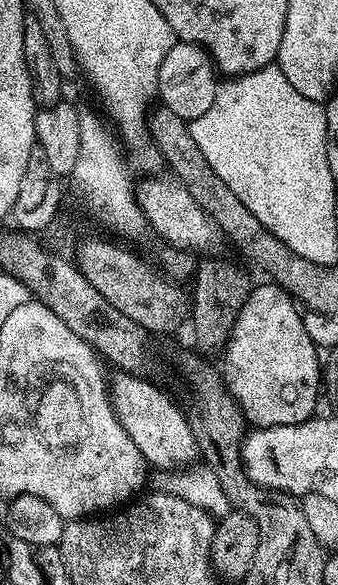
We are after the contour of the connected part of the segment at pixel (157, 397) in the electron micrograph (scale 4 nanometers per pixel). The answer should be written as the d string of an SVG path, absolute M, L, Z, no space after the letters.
M115 373L110 380L108 391L114 413L132 442L136 443L143 460L153 469L162 468L168 472L191 465L198 457L198 443L192 434L189 417L154 382L147 377L133 376L130 373Z

